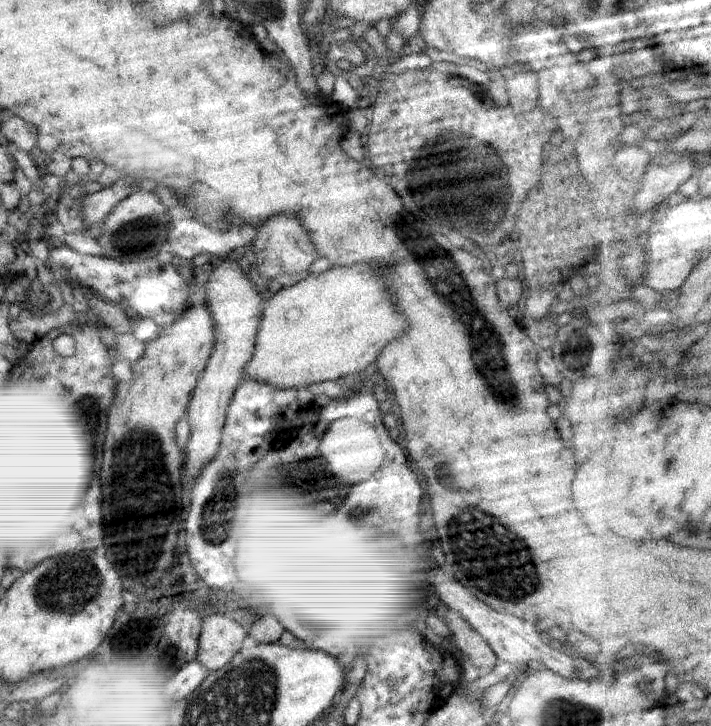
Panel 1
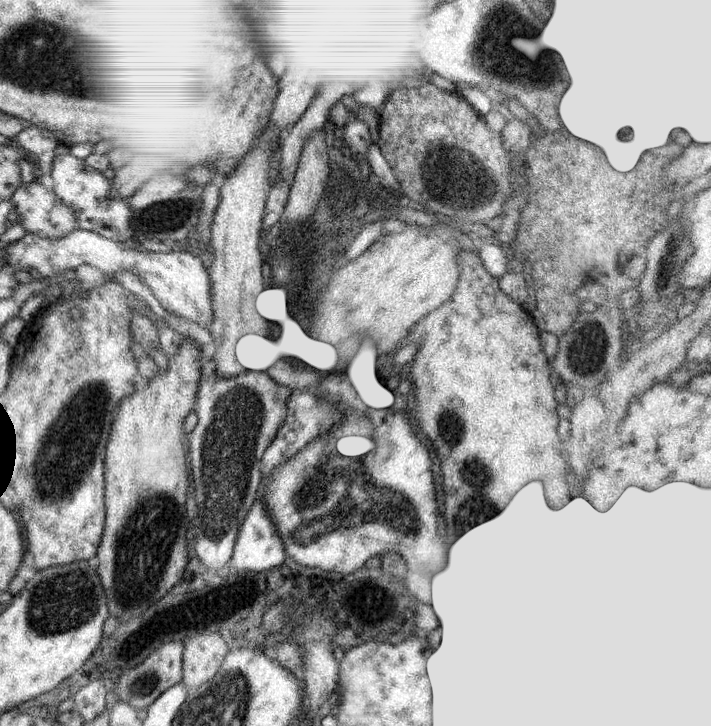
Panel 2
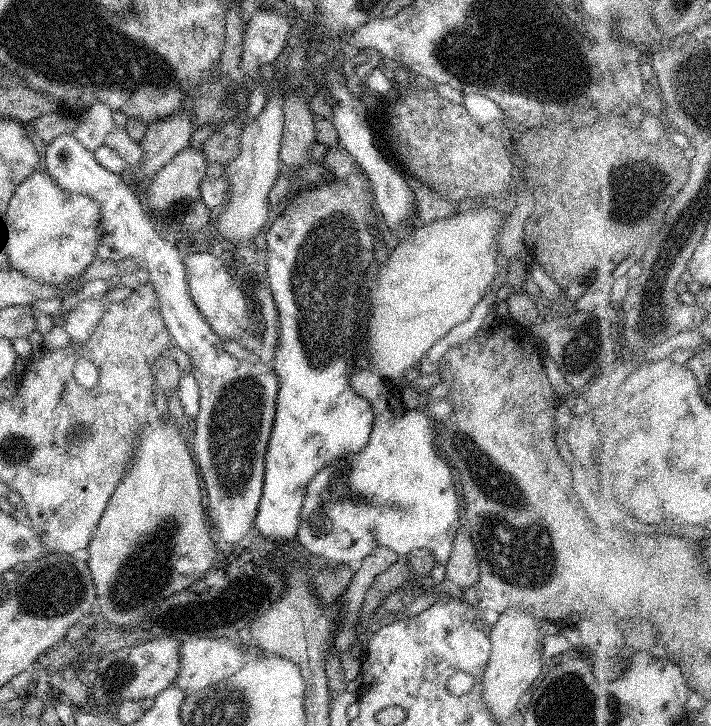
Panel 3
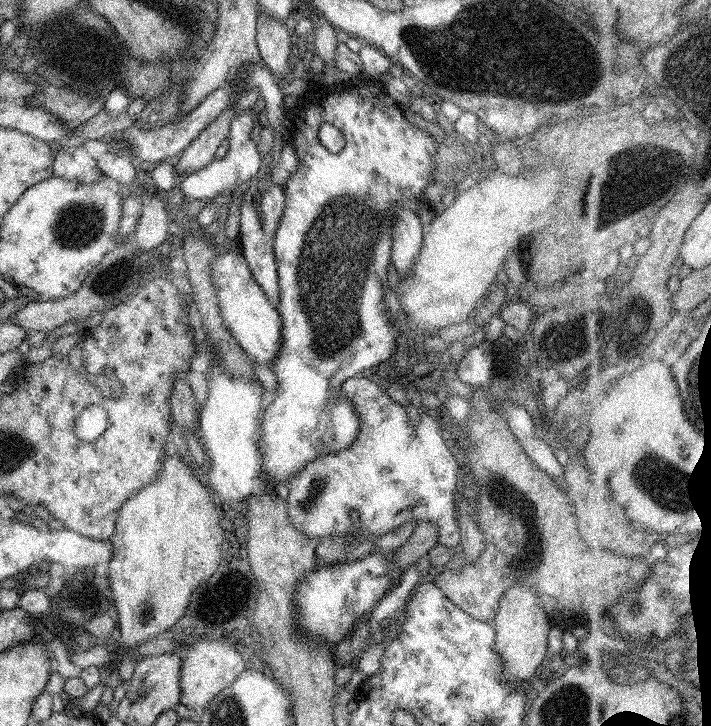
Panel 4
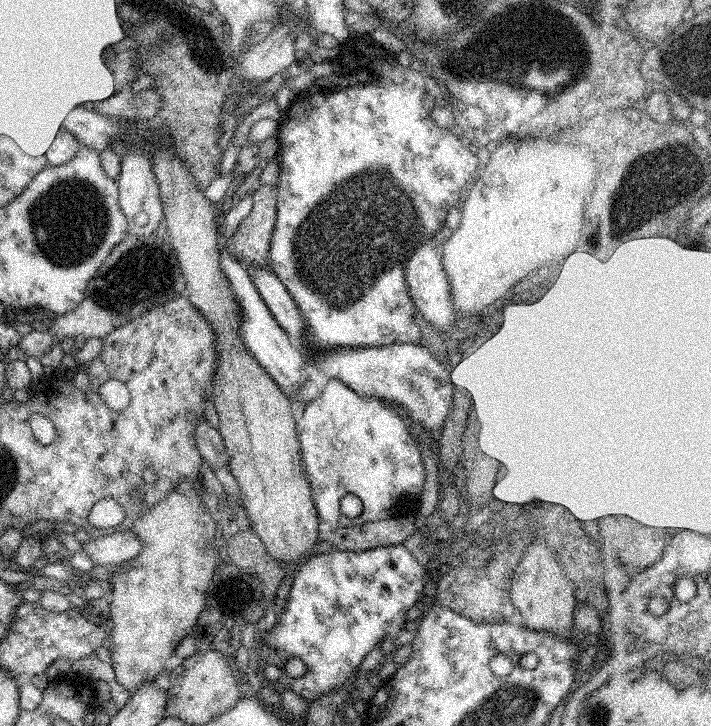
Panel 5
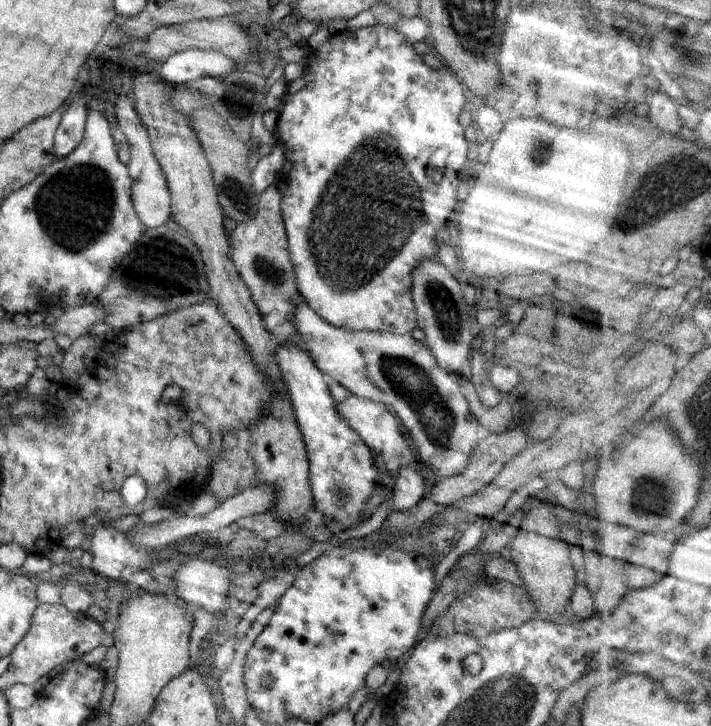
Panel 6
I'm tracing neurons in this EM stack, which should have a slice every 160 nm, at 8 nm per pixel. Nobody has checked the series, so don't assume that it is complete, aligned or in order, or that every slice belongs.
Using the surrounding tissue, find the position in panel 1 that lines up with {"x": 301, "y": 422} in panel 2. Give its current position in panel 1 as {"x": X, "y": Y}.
{"x": 303, "y": 420}

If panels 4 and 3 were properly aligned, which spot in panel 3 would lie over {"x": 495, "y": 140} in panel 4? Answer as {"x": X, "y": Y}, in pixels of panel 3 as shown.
{"x": 504, "y": 137}

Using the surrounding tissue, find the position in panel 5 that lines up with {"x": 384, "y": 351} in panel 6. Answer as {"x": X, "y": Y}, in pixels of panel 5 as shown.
{"x": 386, "y": 355}

